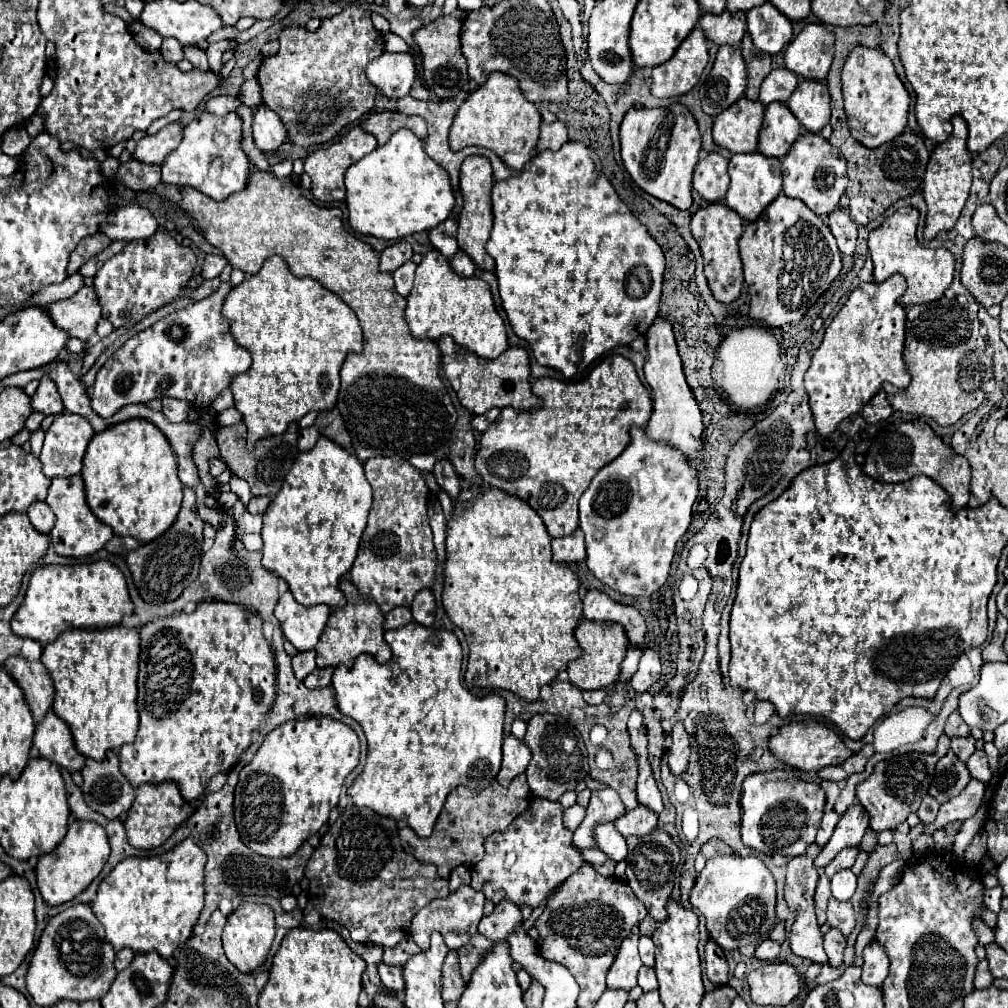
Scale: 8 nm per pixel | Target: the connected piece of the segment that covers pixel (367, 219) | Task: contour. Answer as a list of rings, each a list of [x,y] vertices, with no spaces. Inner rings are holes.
[[[399,129],[383,147],[351,165],[345,173],[345,191],[349,225],[359,233],[389,241],[437,227],[455,205],[447,171],[425,153],[423,141],[407,129]]]

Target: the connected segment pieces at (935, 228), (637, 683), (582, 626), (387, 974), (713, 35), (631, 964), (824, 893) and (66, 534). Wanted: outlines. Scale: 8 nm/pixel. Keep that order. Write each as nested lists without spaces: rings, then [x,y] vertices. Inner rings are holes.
[[[955,115],[951,119],[951,123],[953,123],[951,135],[933,149],[929,163],[927,163],[925,177],[923,177],[923,197],[929,207],[927,223],[925,223],[925,239],[927,241],[937,237],[941,231],[953,229],[953,225],[957,223],[959,213],[965,207],[965,201],[969,197],[973,155],[967,151],[967,123],[959,115]]]
[[[647,647],[647,649],[643,649],[643,653],[641,653],[639,669],[637,669],[637,673],[633,675],[633,679],[631,679],[631,687],[633,687],[637,693],[645,693],[645,691],[659,679],[659,673],[661,673],[659,655],[657,655],[655,649]]]
[[[583,619],[575,631],[575,639],[577,639],[579,647],[583,649],[583,655],[581,655],[581,661],[571,661],[567,665],[571,685],[575,685],[581,691],[611,687],[619,675],[619,665],[625,659],[627,645],[629,645],[625,629],[621,625],[615,625],[609,621],[587,621],[587,619]]]
[[[381,961],[377,965],[377,971],[379,971],[379,977],[383,981],[383,987],[387,987],[391,991],[397,991],[397,993],[401,993],[405,989],[405,981],[403,981],[403,975],[401,975],[401,967],[391,967],[391,965],[385,965]]]
[[[721,13],[721,15],[701,15],[699,25],[709,41],[715,45],[731,45],[739,47],[747,27],[745,13]]]
[[[635,925],[631,929],[631,935],[623,939],[619,947],[619,955],[615,957],[615,963],[611,965],[607,973],[607,987],[629,991],[637,985],[637,973],[643,967],[639,953],[637,953],[637,941],[639,941],[639,927]]]
[[[825,875],[819,877],[819,885],[815,891],[815,909],[817,909],[817,921],[823,925],[827,921],[825,917],[825,909],[827,909],[827,901],[831,897],[831,889],[829,889],[829,879]]]
[[[81,475],[69,477],[69,479],[53,479],[51,487],[49,487],[49,495],[47,495],[47,505],[53,509],[57,521],[53,525],[53,531],[49,533],[51,543],[55,547],[55,551],[59,555],[65,557],[85,557],[85,555],[93,555],[97,553],[111,537],[113,531],[109,525],[101,523],[89,509],[87,501],[85,501],[85,485]]]

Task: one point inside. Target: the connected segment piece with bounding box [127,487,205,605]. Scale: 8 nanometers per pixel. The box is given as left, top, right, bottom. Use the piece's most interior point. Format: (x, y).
(161, 569)

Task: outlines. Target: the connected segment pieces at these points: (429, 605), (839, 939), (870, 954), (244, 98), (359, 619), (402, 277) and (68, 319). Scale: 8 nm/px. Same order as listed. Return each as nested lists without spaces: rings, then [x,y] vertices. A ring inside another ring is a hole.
[[[423,589],[419,591],[419,595],[415,595],[413,603],[411,603],[411,613],[413,613],[413,619],[425,627],[431,627],[433,625],[433,619],[435,619],[435,597],[431,593],[431,589]]]
[[[833,927],[825,933],[825,953],[829,957],[829,965],[831,967],[839,967],[843,963],[843,949],[845,949],[845,939],[839,931],[835,931]]]
[[[871,939],[863,949],[863,983],[881,987],[889,973],[889,955],[879,945],[879,941]]]
[[[247,79],[247,81],[243,81],[239,99],[241,99],[241,103],[245,103],[247,107],[257,107],[257,105],[263,103],[263,97],[261,97],[257,79]]]
[[[343,577],[339,581],[339,589],[345,593],[347,597],[347,605],[341,609],[333,609],[327,621],[327,627],[315,647],[317,651],[317,667],[337,667],[337,665],[345,665],[347,669],[353,667],[353,661],[367,653],[373,655],[379,663],[387,663],[391,659],[391,649],[387,647],[385,639],[383,639],[383,613],[377,607],[377,603],[369,597],[357,591],[357,587],[351,583],[349,577]]]
[[[407,261],[403,267],[399,267],[395,273],[395,291],[401,295],[401,297],[407,297],[411,287],[413,287],[413,277],[415,277],[415,263],[413,261]]]
[[[81,287],[73,297],[51,303],[45,307],[45,311],[51,315],[51,321],[55,321],[59,329],[81,341],[93,337],[97,321],[101,319],[101,307],[93,287]]]

